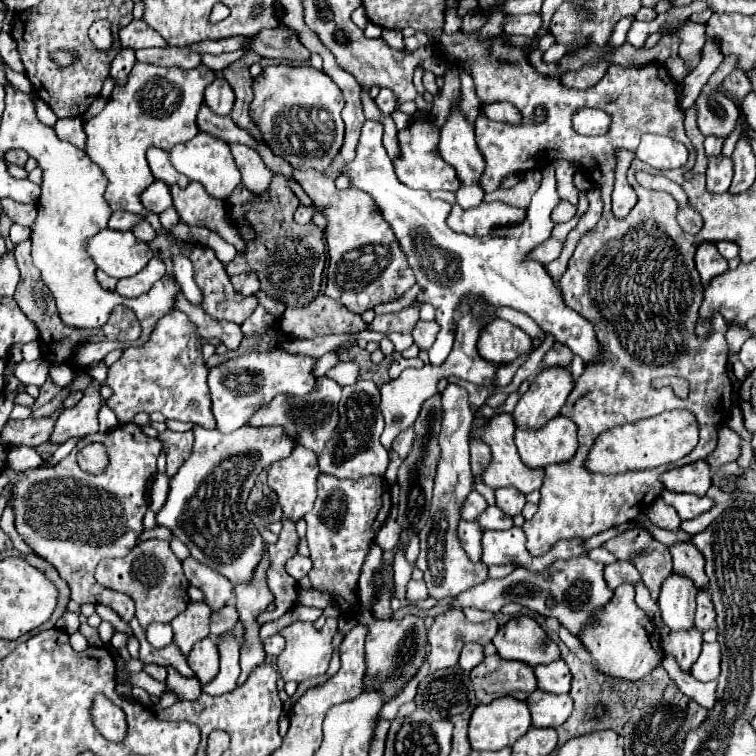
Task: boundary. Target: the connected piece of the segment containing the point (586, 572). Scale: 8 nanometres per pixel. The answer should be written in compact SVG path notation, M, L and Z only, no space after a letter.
M579 556L571 560L557 560L543 572L531 572L525 568L517 568L503 580L493 580L493 582L483 582L477 584L463 594L459 594L449 606L451 608L479 608L479 610L489 610L489 612L499 612L505 604L517 602L533 612L539 612L543 616L553 616L557 618L563 626L569 628L573 636L577 636L577 630L585 624L591 622L591 614L597 606L603 606L603 602L609 602L613 598L613 590L607 586L603 578L603 568L599 562L593 562L589 556Z

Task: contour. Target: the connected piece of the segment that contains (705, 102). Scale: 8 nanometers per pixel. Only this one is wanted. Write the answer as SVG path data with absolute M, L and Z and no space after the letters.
M701 92L695 106L697 106L697 126L705 136L713 134L713 136L727 138L733 132L739 110L723 94Z

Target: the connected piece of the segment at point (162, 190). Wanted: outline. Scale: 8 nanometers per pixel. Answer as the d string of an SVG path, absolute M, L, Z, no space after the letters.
M155 180L149 188L143 190L143 194L141 194L141 204L143 204L147 210L155 212L155 214L165 212L169 206L173 206L169 186L167 186L165 182Z

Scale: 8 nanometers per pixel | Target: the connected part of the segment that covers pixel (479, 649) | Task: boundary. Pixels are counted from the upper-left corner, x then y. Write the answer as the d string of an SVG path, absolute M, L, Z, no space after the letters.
M465 644L463 650L461 650L461 656L459 656L459 666L469 672L473 670L483 658L483 646L479 644Z

